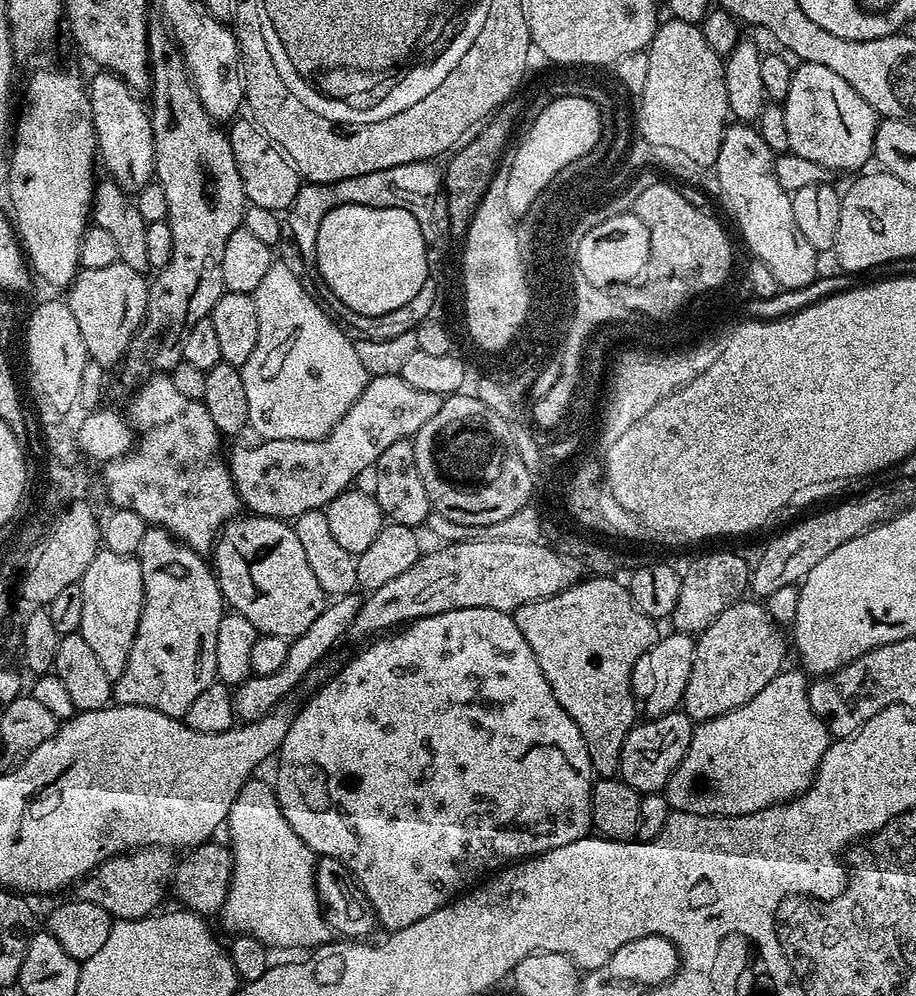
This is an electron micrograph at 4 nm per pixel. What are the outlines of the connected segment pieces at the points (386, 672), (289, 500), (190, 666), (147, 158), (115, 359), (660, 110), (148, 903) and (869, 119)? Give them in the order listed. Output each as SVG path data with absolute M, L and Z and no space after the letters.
M489 608L446 610L442 614L413 620L411 624L401 627L391 634L381 635L369 644L372 645L369 648L362 649L337 676L335 673L327 682L321 683L317 687L320 689L309 698L308 705L301 712L297 711L293 715L292 725L290 730L286 730L286 738L282 742L278 759L275 761L277 764L274 787L278 798L278 806L282 810L286 822L290 822L290 830L294 830L294 834L298 834L298 838L302 838L302 842L306 842L306 846L310 846L310 850L315 852L317 857L338 858L338 862L342 862L342 866L346 866L346 870L358 881L360 888L370 902L370 906L375 910L381 929L388 928L384 930L393 933L406 926L414 926L414 922L426 918L426 914L434 914L434 910L452 903L457 896L465 890L471 889L481 878L487 877L513 862L520 862L533 856L541 856L544 852L550 850L558 850L558 846L570 846L570 842L578 842L578 838L587 836L593 831L592 785L594 783L594 773L590 762L590 754L586 750L586 738L582 738L582 730L578 730L578 726L574 726L574 718L570 718L570 714L566 714L566 710L562 710L562 706L558 706L558 698L554 698L554 690L550 690L550 682L546 682L546 674L542 674L542 666L538 666L538 658L534 658L534 650L530 650L526 638L522 638L522 630L518 630L515 615L502 610L490 610Z
M400 375L394 376L374 376L369 379L368 385L362 390L362 394L354 402L354 406L350 406L350 410L346 410L346 414L331 428L327 436L318 438L317 440L260 440L252 444L249 448L236 448L232 452L232 457L227 457L226 463L232 471L232 481L236 487L237 494L240 495L240 503L249 513L258 516L269 516L275 520L295 521L296 517L306 514L306 510L322 510L334 498L338 498L338 494L347 492L349 488L357 483L356 479L363 474L364 471L371 469L375 465L378 458L382 458L382 453L390 446L394 446L394 442L399 440L407 440L415 437L416 431L422 426L426 426L426 422L430 422L430 418L434 418L434 414L438 414L440 409L441 396L438 394L430 394L427 390L414 390L414 386L410 386L410 382L406 382Z
M145 527L142 546L138 546L135 557L142 570L144 605L128 661L112 685L112 698L116 704L146 706L173 718L183 718L194 698L216 680L214 646L218 646L218 622L222 622L226 611L224 596L211 563L201 553L181 544L165 528Z
M109 70L96 72L97 76L87 81L90 98L90 114L94 118L96 150L107 175L124 192L135 194L142 186L153 183L156 163L152 134L152 117L141 98L122 78Z
M119 262L103 270L80 268L77 271L66 289L66 303L70 306L70 314L74 314L78 322L78 331L82 334L82 342L86 342L91 363L101 366L121 363L120 355L123 357L127 353L132 337L144 320L148 286L145 273L130 270L130 266Z
M665 19L664 24L661 23L656 29L656 33L652 36L652 41L648 43L646 49L648 53L648 61L650 62L650 71L646 78L646 90L642 90L642 94L638 97L640 104L640 113L636 116L636 124L640 127L643 143L653 144L654 146L670 146L670 150L678 150L678 154L682 154L686 158L690 158L693 165L707 164L715 165L718 158L718 150L722 146L722 138L724 130L730 120L728 110L728 99L726 98L726 82L724 81L724 60L718 54L714 54L714 50L710 50L710 46L706 46L706 38L702 38L699 27L690 22L682 22L681 20Z
M138 848L135 852L126 852L122 856L111 856L106 862L98 865L89 876L79 881L79 899L86 902L94 902L94 906L102 906L116 920L141 920L144 916L153 915L161 907L164 895L169 895L174 884L177 857L166 848Z
M801 62L793 68L790 90L782 103L786 114L788 151L798 154L798 158L816 162L833 174L855 173L860 170L855 168L873 159L878 114L870 102L866 102L850 82L834 74L830 66Z

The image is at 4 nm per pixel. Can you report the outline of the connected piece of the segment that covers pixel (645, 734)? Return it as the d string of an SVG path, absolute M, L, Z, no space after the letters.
M673 710L643 722L633 724L632 729L626 734L626 742L622 742L618 776L635 792L664 792L668 786L668 779L672 777L674 770L678 770L682 758L686 758L686 750L690 750L694 721L684 711Z

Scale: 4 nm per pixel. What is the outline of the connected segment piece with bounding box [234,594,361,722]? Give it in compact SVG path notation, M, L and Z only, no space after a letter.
M353 594L350 596L338 596L331 602L325 603L322 614L314 618L314 623L306 629L306 634L297 636L288 645L288 657L286 662L282 662L279 670L274 670L274 674L265 676L251 675L235 689L234 699L236 702L236 714L241 721L247 722L257 720L269 715L272 709L279 705L280 701L289 697L290 693L304 678L309 677L312 669L325 659L324 655L339 642L348 636L350 626L360 609L361 597Z

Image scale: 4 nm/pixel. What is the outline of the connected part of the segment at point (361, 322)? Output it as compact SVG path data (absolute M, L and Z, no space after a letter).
M346 177L331 184L301 183L298 194L294 198L291 208L286 212L286 228L292 231L292 240L296 243L296 248L300 251L300 260L304 263L303 275L306 277L308 293L320 302L324 307L324 313L330 316L335 324L343 332L351 334L356 338L365 340L385 340L394 338L403 332L411 332L417 324L423 320L429 319L425 314L424 308L407 308L402 306L385 316L367 316L352 312L350 306L346 306L335 296L332 291L324 285L323 278L320 277L320 271L316 265L316 239L318 238L318 226L322 226L322 218L333 208L340 207L341 204L352 204L352 192L356 192L356 177Z

